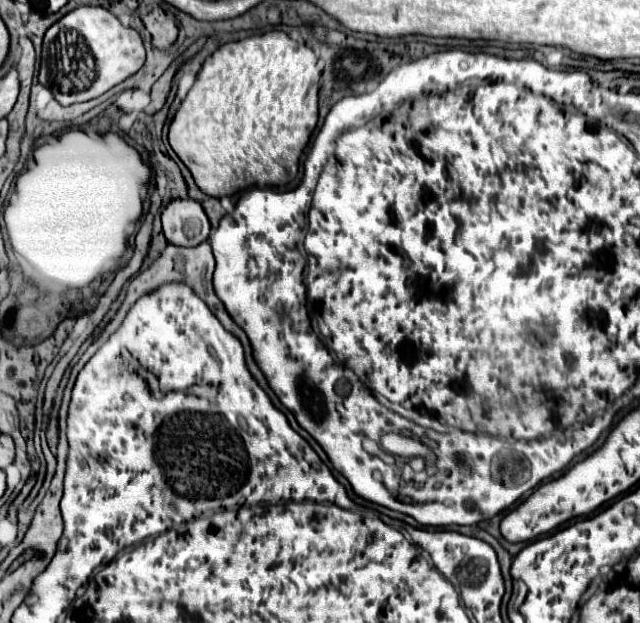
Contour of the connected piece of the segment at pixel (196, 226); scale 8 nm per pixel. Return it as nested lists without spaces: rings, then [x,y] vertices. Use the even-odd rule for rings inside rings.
[[[174,199],[162,211],[162,227],[166,241],[182,247],[196,247],[210,235],[208,217],[194,199]]]

